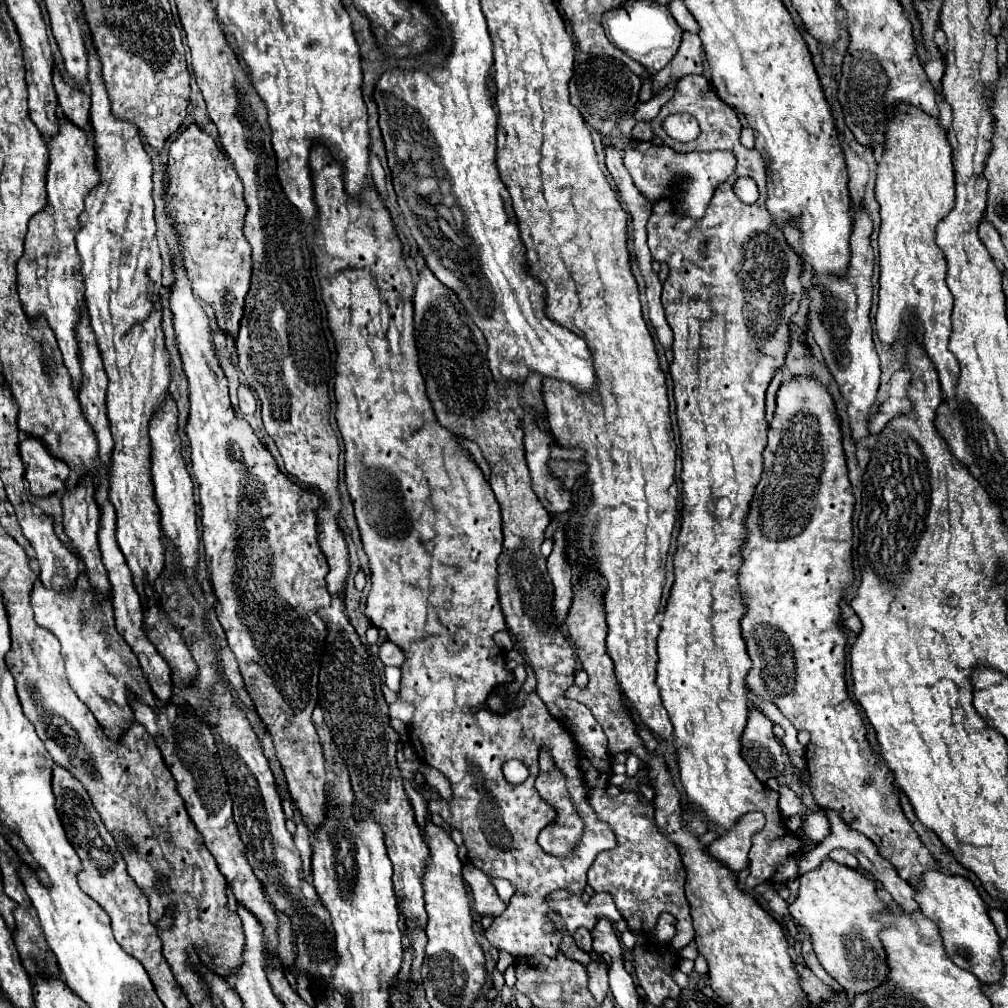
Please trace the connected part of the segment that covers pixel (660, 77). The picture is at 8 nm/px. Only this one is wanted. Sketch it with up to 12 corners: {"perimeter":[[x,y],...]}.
{"perimeter":[[682,35],[674,59],[654,77],[654,91],[672,79],[702,73],[702,43]]}

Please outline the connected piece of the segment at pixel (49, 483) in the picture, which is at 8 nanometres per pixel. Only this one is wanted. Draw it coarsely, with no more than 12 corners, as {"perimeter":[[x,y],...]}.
{"perimeter":[[38,437],[20,441],[24,477],[34,495],[64,489],[68,465]]}

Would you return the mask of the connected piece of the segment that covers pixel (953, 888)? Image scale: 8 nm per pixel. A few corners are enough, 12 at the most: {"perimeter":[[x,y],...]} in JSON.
{"perimeter":[[940,871],[916,889],[958,967],[1004,977],[1002,941],[970,879]]}

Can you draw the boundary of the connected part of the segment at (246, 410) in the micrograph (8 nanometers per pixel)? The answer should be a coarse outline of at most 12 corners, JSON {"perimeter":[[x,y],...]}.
{"perimeter":[[246,385],[238,389],[242,415],[256,411],[254,391]]}

